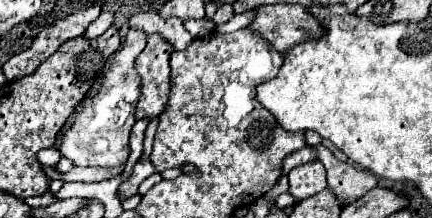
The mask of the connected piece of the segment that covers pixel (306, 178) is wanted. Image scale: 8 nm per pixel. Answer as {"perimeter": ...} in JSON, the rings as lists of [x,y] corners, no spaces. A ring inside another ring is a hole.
{"perimeter":[[[308,162],[302,166],[296,166],[288,174],[290,178],[290,194],[296,202],[306,200],[326,188],[326,170],[320,162]]]}

